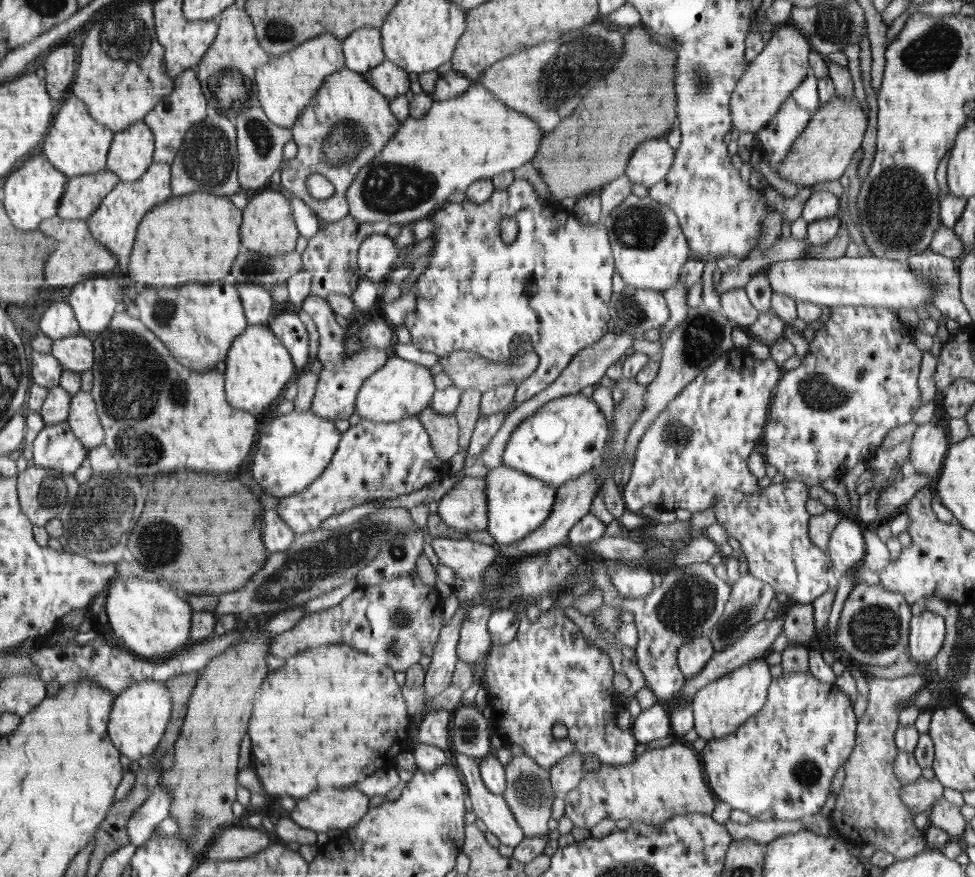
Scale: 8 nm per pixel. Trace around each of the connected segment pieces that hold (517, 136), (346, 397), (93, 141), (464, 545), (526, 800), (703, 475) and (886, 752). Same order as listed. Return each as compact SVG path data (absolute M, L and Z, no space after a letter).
M474 83L454 99L434 101L422 119L408 116L408 119L402 122L399 132L389 140L383 151L359 172L349 187L347 200L350 216L360 223L386 220L391 225L414 224L417 220L430 216L433 210L442 208L448 202L448 196L452 196L454 192L466 191L472 183L508 174L508 170L516 170L531 162L540 150L543 139L544 132L531 117L508 108L508 105L484 85Z
M310 292L300 304L300 308L310 314L318 328L319 347L317 359L323 364L310 410L316 413L316 416L333 420L333 422L347 420L354 414L356 395L359 394L360 387L384 366L384 362L388 358L386 356L386 348L375 348L375 346L369 346L369 348L360 347L357 353L346 357L344 342L346 342L349 330L338 324L328 301Z
M71 93L66 98L62 108L57 110L55 124L47 138L44 139L44 146L40 154L44 154L50 164L55 165L69 178L104 171L107 168L107 154L115 133L112 132L112 129L100 125L95 118L90 118L90 110L80 98L72 96Z
M432 539L432 548L442 564L455 570L458 577L481 583L483 574L496 558L496 546L474 539Z
M527 754L512 755L510 763L505 767L506 790L502 796L515 816L515 821L523 830L523 834L528 838L549 834L548 820L552 814L552 802L556 798L550 776L550 769L542 768Z
M735 346L730 352L725 352L720 355L716 359L716 362L712 362L708 368L699 372L698 376L692 379L692 382L690 382L686 388L683 388L681 393L678 394L674 400L671 400L666 405L666 408L664 408L663 412L649 424L644 436L638 443L635 460L633 462L634 468L632 468L632 475L626 486L623 487L621 496L625 500L625 507L634 513L639 513L644 506L649 504L656 505L656 507L662 511L675 511L677 508L684 508L684 510L689 510L692 514L702 512L706 510L706 508L713 508L713 511L716 513L717 523L725 528L728 536L736 539L741 544L743 556L747 558L751 575L769 584L774 590L774 593L784 593L788 595L790 599L793 599L795 604L804 604L812 603L816 598L830 591L830 589L837 589L837 577L839 575L833 567L828 552L818 548L818 546L808 538L809 515L805 505L809 500L808 490L810 490L810 488L800 481L787 481L786 479L780 484L770 484L767 488L760 488L758 478L750 473L750 468L748 467L748 457L750 457L752 450L754 450L754 446L756 446L754 440L758 440L758 438L762 436L762 432L765 431L764 424L766 424L766 418L770 418L770 406L771 400L773 399L772 392L774 392L774 386L778 386L778 382L781 378L782 374L778 374L778 364L776 364L775 360L772 360L771 356L764 361L754 362L754 358L750 356L750 351L747 348Z
M907 675L893 680L870 678L868 680L867 707L861 718L857 719L856 744L850 756L843 764L845 770L844 781L840 793L835 798L836 804L829 815L832 826L838 834L854 846L874 846L875 850L885 850L895 856L895 860L906 860L916 856L928 846L924 838L924 831L914 825L913 812L904 804L900 798L902 784L894 772L894 761L899 753L895 744L895 733L899 727L899 706L908 702L927 682L924 675Z

